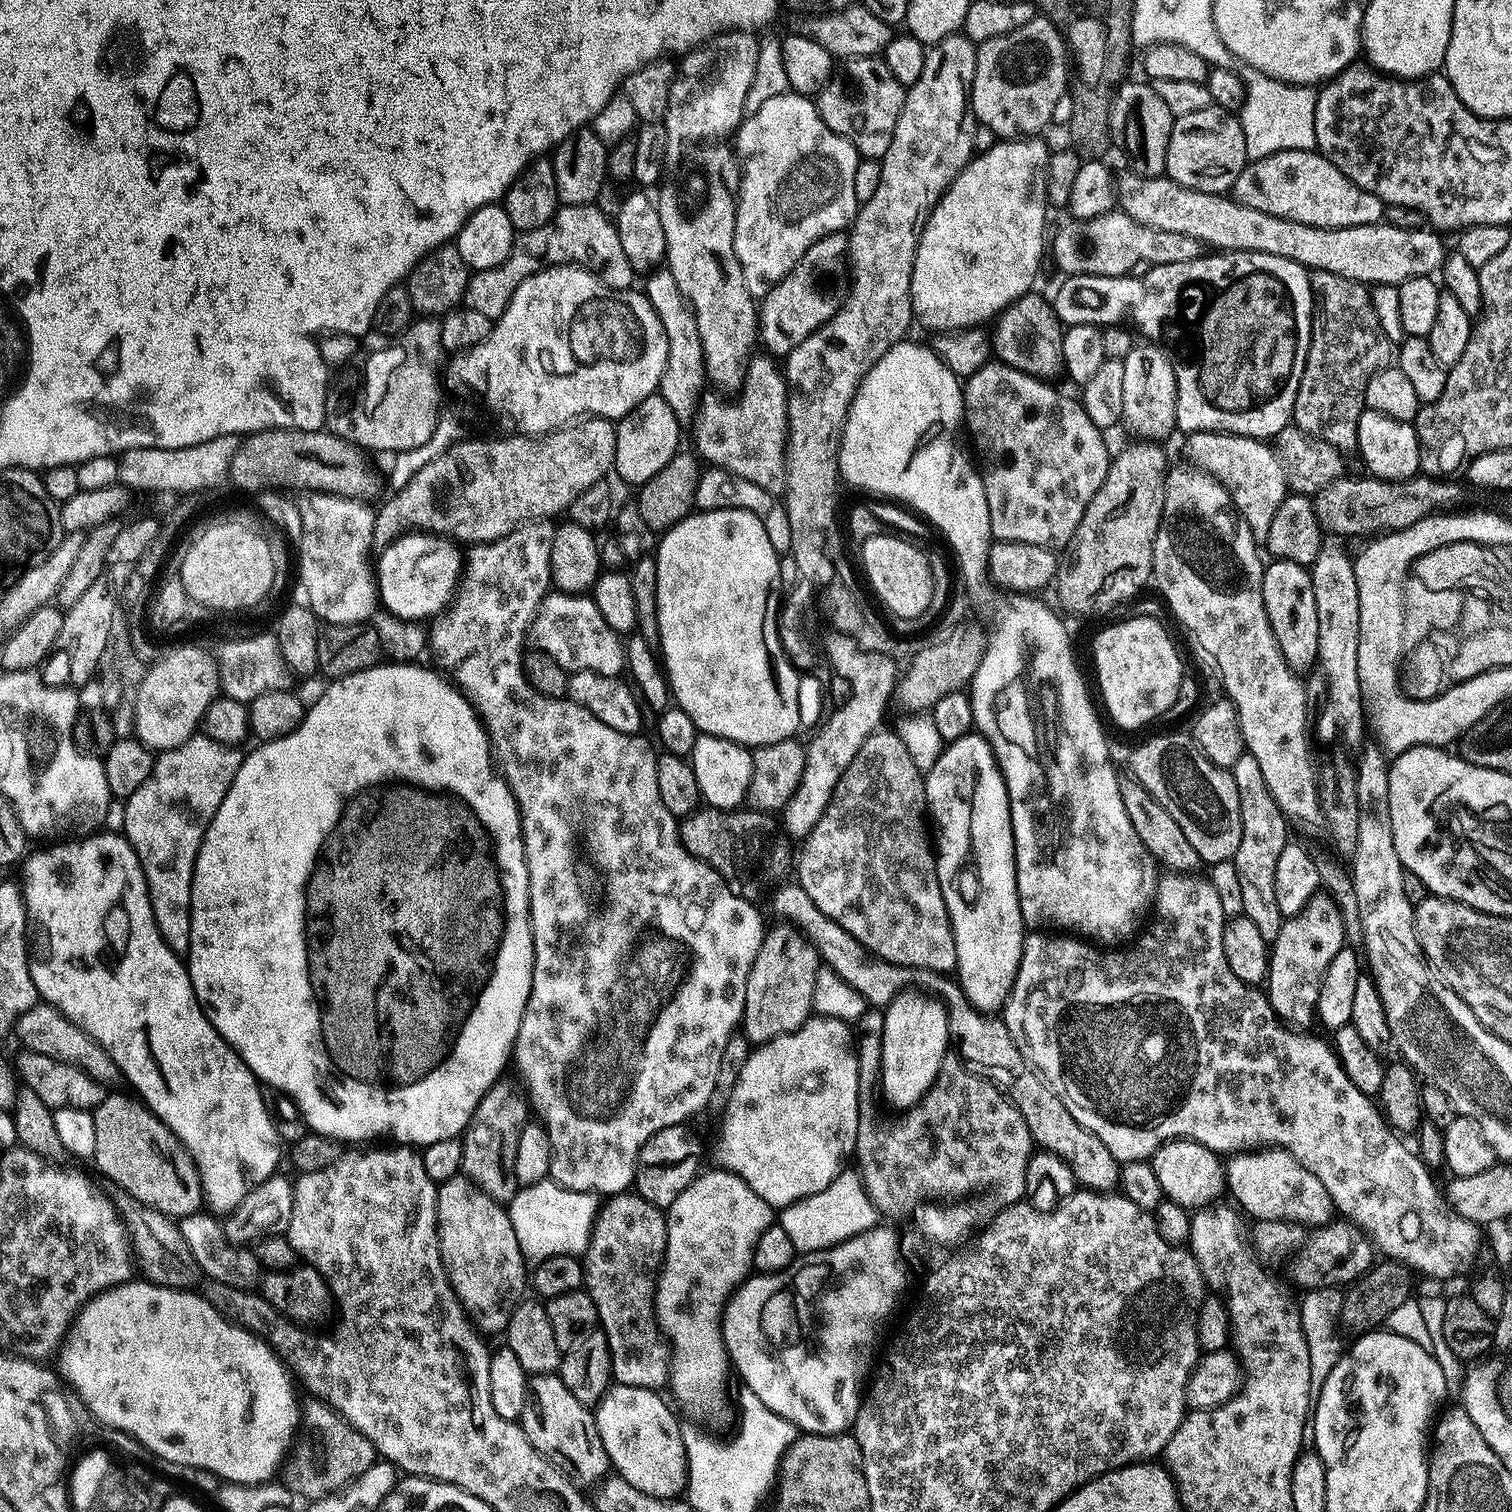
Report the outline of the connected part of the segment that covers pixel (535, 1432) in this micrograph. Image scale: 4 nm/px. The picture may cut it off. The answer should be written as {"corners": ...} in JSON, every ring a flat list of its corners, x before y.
{"corners":[[538,1372,528,1377,528,1397,518,1421,528,1441,550,1463,577,1485,595,1485,609,1473,608,1455,602,1446,596,1417,589,1405,578,1402,556,1372]]}

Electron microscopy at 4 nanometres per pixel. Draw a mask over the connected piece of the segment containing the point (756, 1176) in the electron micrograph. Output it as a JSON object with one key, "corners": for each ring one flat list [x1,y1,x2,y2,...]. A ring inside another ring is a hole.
{"corners":[[813,1015,801,1028,795,1028,792,1032,783,1032,781,1036,776,1036,772,1040,765,1041,764,1044,753,1047,749,1051,743,1064,739,1066,736,1081,730,1090,724,1104,724,1117,720,1120,720,1133,716,1136,716,1160,721,1169,725,1172,733,1172,736,1176,741,1176,767,1204,771,1204,773,1209,779,1210,806,1198,810,1194,818,1194,818,1190,826,1190,830,1182,845,1167,844,1156,851,1157,856,1151,856,1135,858,1134,858,1118,860,1117,860,1079,858,1078,858,1051,857,1041,847,1023,843,1020,836,1020,832,1016]]}

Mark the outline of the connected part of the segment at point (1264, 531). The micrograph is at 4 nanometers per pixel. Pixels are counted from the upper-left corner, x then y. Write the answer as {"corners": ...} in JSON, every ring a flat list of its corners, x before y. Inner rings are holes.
{"corners":[[1196,430,1184,444,1184,452,1189,456,1191,463,1199,471,1207,473,1217,480,1222,487,1228,491,1232,499,1232,507,1238,513,1243,527,1250,530,1250,534,1258,542,1268,539,1270,522,1274,520,1274,514,1278,514,1278,506,1284,501,1286,495,1286,485,1284,482,1284,468,1280,461,1276,459,1276,453,1271,447,1268,448,1263,439,1255,436,1237,436,1229,434,1224,430]]}

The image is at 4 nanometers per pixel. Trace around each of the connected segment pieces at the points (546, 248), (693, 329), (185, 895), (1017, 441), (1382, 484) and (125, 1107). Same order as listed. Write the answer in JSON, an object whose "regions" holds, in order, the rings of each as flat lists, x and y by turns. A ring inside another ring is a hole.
{"regions":[[[569,204,557,207,546,226,519,233,506,262,481,272,473,271,468,278,463,303,478,310,478,314,486,314,486,318,496,321,506,306,510,306,510,298,514,298,514,292,522,286,522,282,526,282,526,278,544,268,561,264,588,269,602,281,605,288,628,290,633,287,634,270,630,266,630,258,626,258,626,250,622,250,615,223,609,217,607,220,592,204]],[[656,270,647,277,647,280,648,285,643,285,642,291,658,314,668,343,666,370,662,370,658,394,666,402,666,406,670,406,670,410,674,410,674,418,680,425,688,426,698,416,702,403,700,387,706,384,704,351,702,350,702,338,698,334,696,314,689,308,687,300,678,290,678,282,674,282,672,272]],[[197,734,191,736,182,746,161,751,155,757,152,773,127,799,125,804,125,826,123,835,136,852,138,862,144,871,150,906,154,914,154,922,170,950,177,956,187,957,190,946,190,930,192,929,192,879,196,869,196,859,204,841,206,830,218,810,222,806,222,798,230,790,234,778,238,774,245,753,239,747,222,742,214,742,214,738]],[[989,362,963,381,962,391,966,432,972,435,980,455,978,471,984,478,991,535,1000,542,1037,544,1039,548,1049,550,1063,549,1071,544,1074,530,1078,530,1078,522,1082,522,1082,514,1086,514,1086,505,1058,504,1058,494,1052,494,1052,488,1058,492,1058,430,1052,430,1052,404,1048,404,1048,398,1036,398,1036,377,1003,362]],[[1364,474,1361,480,1344,480,1337,478,1334,482,1325,484,1311,497,1313,510,1325,533,1333,532,1336,536,1364,536,1367,532,1380,530,1399,530,1409,528,1411,524,1417,524,1425,516,1431,515,1433,510,1438,510,1442,504,1448,504,1460,496,1460,488,1448,478,1433,478,1423,474,1417,474,1411,480,1393,482,1390,480,1378,480,1371,475]],[[105,1095,102,1103,91,1109,94,1118,94,1164,100,1167,102,1175,109,1176,124,1189,122,1191,163,1216,183,1218,201,1211,200,1175,192,1156,184,1149,184,1143,147,1108,147,1105,129,1096]]]}

